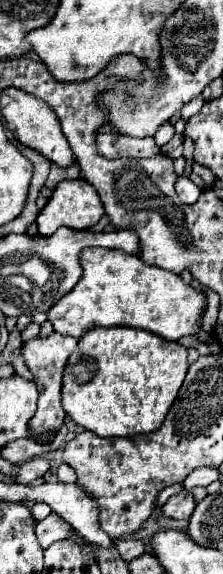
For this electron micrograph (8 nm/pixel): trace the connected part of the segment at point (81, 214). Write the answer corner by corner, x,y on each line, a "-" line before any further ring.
63,179
37,217
39,235
53,235
59,227
89,229
103,215
103,203
85,179

